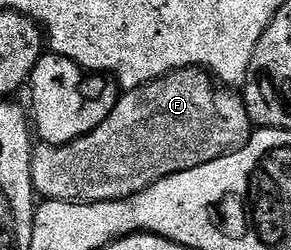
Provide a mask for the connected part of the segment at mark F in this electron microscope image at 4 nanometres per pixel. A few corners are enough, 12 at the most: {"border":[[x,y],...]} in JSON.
{"border":[[199,67],[32,150],[44,201],[121,201],[251,139]]}

